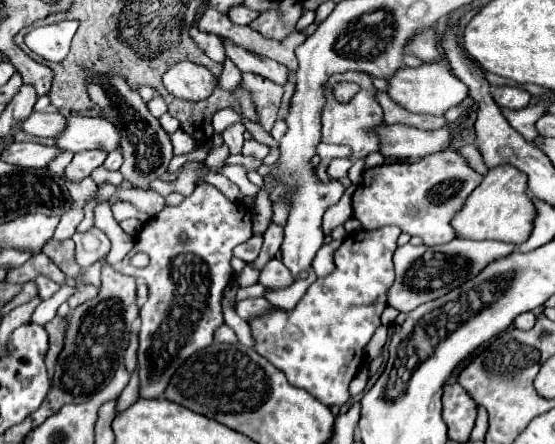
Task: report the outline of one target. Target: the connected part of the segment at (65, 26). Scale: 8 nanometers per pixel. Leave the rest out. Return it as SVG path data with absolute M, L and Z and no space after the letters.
M60 21L46 27L36 27L26 35L26 45L48 61L62 61L70 51L70 41L78 29L78 21Z

